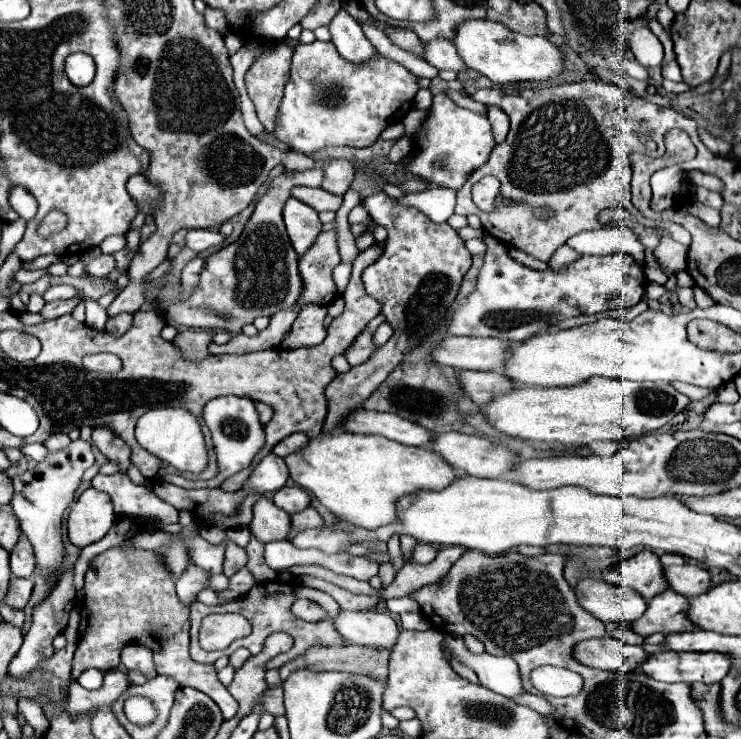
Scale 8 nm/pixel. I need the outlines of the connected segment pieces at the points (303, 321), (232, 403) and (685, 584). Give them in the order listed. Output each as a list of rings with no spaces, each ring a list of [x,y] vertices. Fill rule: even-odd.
[[[306,304],[298,318],[292,324],[292,330],[284,338],[282,348],[302,348],[302,346],[318,346],[326,338],[326,328],[324,328],[324,318],[326,318],[326,308],[316,306],[316,304]]]
[[[218,396],[204,404],[202,408],[202,420],[212,432],[212,442],[214,442],[214,452],[218,460],[218,474],[212,480],[186,480],[184,476],[178,474],[168,474],[164,476],[166,482],[182,486],[182,488],[218,488],[228,476],[240,472],[242,468],[248,468],[254,454],[264,446],[264,428],[258,420],[258,412],[254,408],[254,402],[250,398],[240,398],[240,396]]]
[[[682,564],[682,566],[664,566],[664,578],[670,584],[670,590],[682,594],[682,596],[698,596],[706,592],[712,582],[708,570],[692,564]]]

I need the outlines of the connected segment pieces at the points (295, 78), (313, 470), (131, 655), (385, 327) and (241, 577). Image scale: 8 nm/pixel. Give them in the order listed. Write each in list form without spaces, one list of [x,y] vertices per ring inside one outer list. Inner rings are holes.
[[[312,42],[312,44],[298,44],[294,48],[294,58],[292,58],[292,74],[290,80],[284,88],[284,98],[278,108],[276,116],[276,130],[274,136],[288,148],[312,156],[314,152],[326,148],[326,146],[352,146],[352,148],[366,148],[374,144],[380,136],[380,132],[390,126],[400,122],[412,108],[414,94],[418,92],[416,76],[410,74],[404,66],[386,60],[384,56],[376,56],[374,60],[354,66],[348,64],[338,50],[334,48],[332,42]]]
[[[344,430],[322,432],[284,460],[298,486],[312,492],[332,514],[368,530],[396,520],[394,504],[400,496],[418,490],[442,490],[456,476],[450,464],[424,446],[404,446],[382,436]]]
[[[128,644],[122,650],[122,664],[128,670],[140,670],[142,674],[146,674],[148,678],[156,676],[156,668],[154,668],[154,660],[152,660],[152,650],[142,646],[142,644]]]
[[[384,322],[384,324],[380,324],[378,328],[376,328],[376,332],[372,334],[372,338],[374,338],[374,344],[380,348],[384,342],[388,342],[390,340],[390,336],[392,336],[392,326],[388,324],[388,322]]]
[[[242,568],[242,570],[238,570],[238,572],[230,578],[228,588],[222,590],[222,592],[218,592],[218,600],[220,600],[222,604],[224,604],[224,602],[232,602],[232,600],[244,596],[254,584],[256,584],[256,580],[254,580],[254,576],[250,574],[250,570],[248,570],[248,568]]]

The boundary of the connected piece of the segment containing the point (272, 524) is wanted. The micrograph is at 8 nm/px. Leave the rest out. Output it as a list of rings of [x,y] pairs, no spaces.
[[[260,498],[252,506],[252,522],[248,528],[264,544],[274,540],[286,540],[290,530],[290,516],[274,506],[272,500]]]

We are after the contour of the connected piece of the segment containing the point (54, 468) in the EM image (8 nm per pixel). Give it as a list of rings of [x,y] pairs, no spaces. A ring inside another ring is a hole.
[[[72,440],[66,448],[50,452],[42,462],[38,462],[34,468],[16,474],[12,478],[14,484],[14,496],[12,496],[12,510],[16,518],[20,520],[22,532],[30,540],[36,564],[42,568],[44,574],[54,574],[60,568],[64,546],[62,546],[62,516],[64,510],[70,506],[76,488],[82,482],[82,474],[86,468],[94,464],[94,448],[90,440]]]

